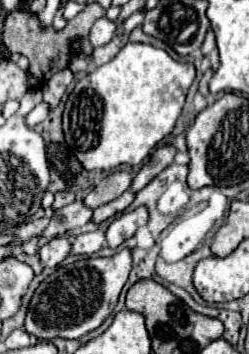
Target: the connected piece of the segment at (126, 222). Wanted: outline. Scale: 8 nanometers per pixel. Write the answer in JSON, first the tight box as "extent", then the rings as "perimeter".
{"extent":[107,207,149,249],"perimeter":[[[137,207],[135,211],[125,211],[121,213],[107,229],[107,243],[109,247],[117,249],[119,245],[123,245],[125,239],[133,237],[135,231],[143,225],[147,225],[147,219],[149,219],[149,211],[145,207]]]}

